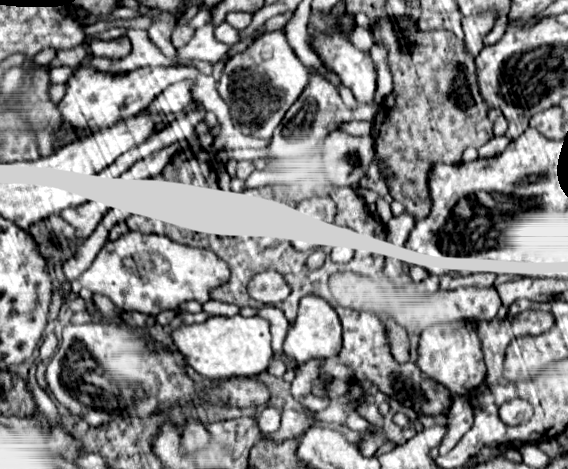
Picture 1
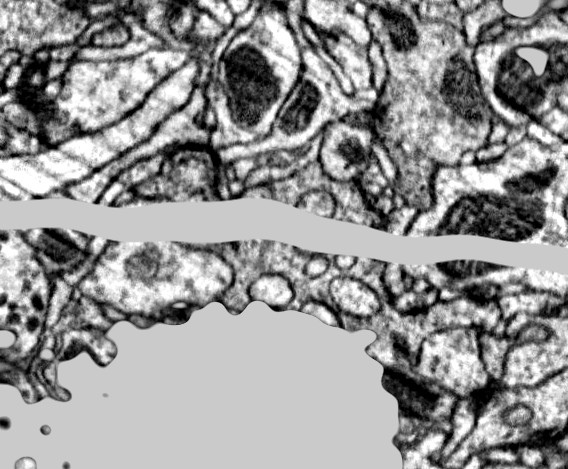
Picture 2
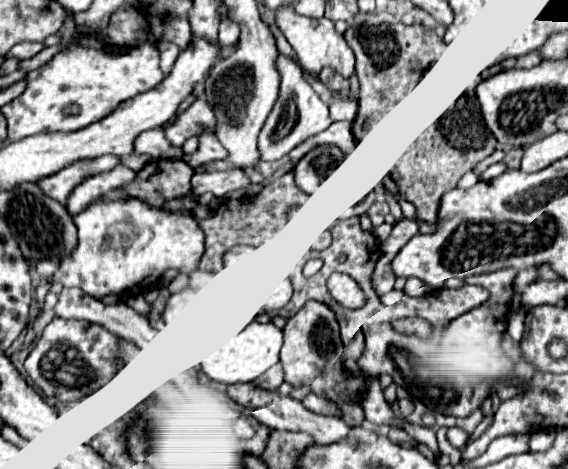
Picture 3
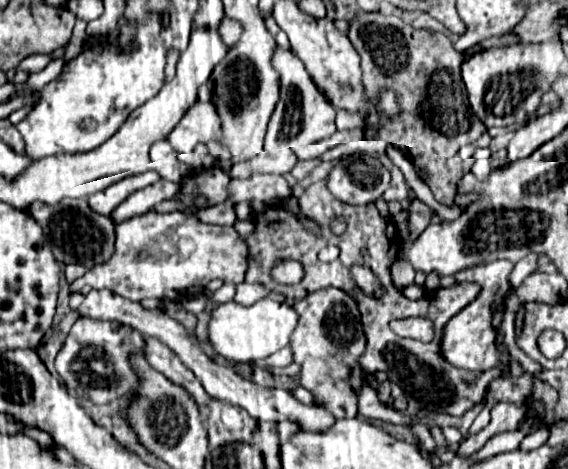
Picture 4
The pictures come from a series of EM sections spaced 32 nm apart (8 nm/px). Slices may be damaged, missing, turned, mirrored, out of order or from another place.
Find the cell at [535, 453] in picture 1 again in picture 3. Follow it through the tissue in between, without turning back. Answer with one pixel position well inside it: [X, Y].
[542, 441]

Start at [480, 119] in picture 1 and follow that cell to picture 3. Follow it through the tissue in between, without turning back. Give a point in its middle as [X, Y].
[433, 135]

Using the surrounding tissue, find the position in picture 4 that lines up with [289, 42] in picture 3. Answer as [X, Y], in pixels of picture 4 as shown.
[290, 41]

